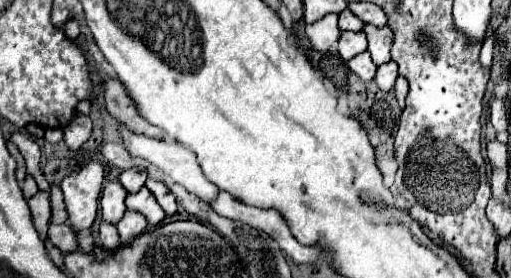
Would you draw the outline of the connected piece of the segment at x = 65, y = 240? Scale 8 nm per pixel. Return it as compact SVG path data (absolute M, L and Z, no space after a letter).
M50 222L48 236L50 236L50 242L62 254L68 254L68 252L74 252L76 250L76 232L68 224L52 224Z

